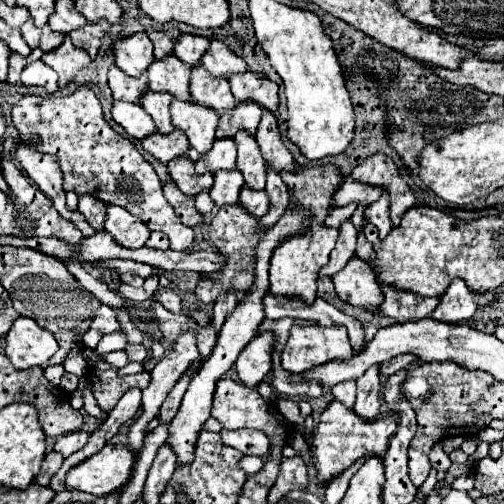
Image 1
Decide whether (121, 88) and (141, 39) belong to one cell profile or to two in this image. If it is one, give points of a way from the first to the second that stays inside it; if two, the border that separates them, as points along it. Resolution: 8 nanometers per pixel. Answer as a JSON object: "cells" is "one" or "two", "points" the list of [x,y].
{"cells":"two","points":[[114,64],[132,78],[139,78],[142,74],[147,73]]}

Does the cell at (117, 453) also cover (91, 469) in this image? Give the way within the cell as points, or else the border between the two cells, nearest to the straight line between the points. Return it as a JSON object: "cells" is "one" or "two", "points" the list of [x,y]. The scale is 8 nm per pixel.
{"cells":"one","points":[[103,464]]}

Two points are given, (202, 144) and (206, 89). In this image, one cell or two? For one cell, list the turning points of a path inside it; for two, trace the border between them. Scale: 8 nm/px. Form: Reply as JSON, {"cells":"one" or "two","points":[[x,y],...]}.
{"cells":"two","points":[[191,101],[194,104],[202,105],[206,108],[213,108],[218,113],[219,117]]}

